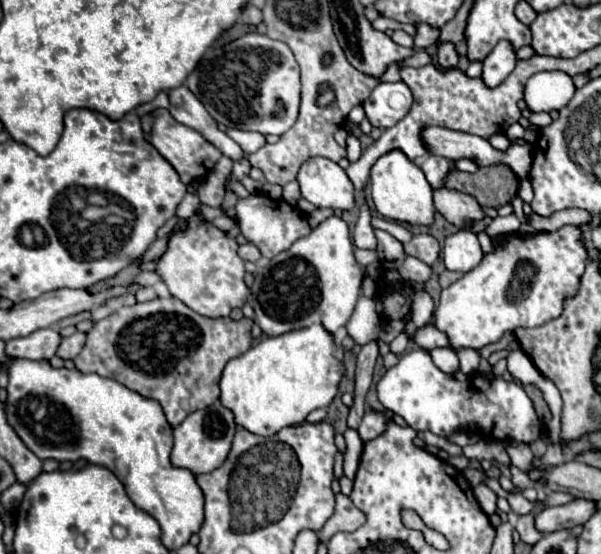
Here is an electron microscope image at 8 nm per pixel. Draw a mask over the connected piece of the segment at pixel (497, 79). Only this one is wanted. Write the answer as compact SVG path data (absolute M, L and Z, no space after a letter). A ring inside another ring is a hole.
M499 41L495 49L483 61L483 81L489 87L495 87L505 81L505 77L515 69L517 55L509 41Z

